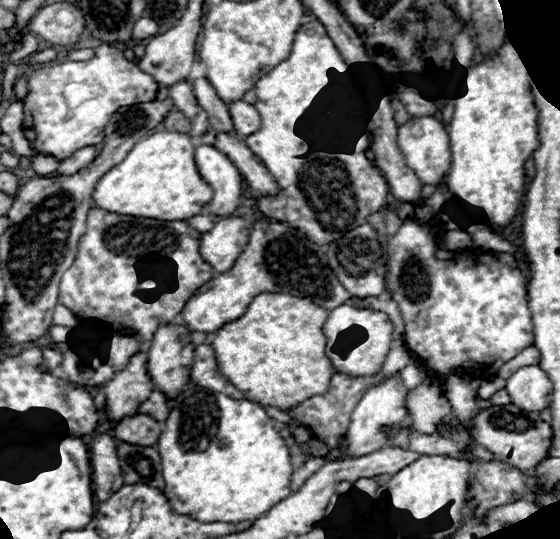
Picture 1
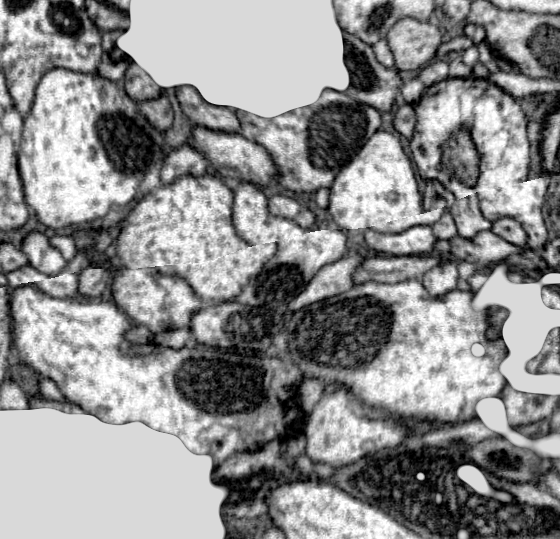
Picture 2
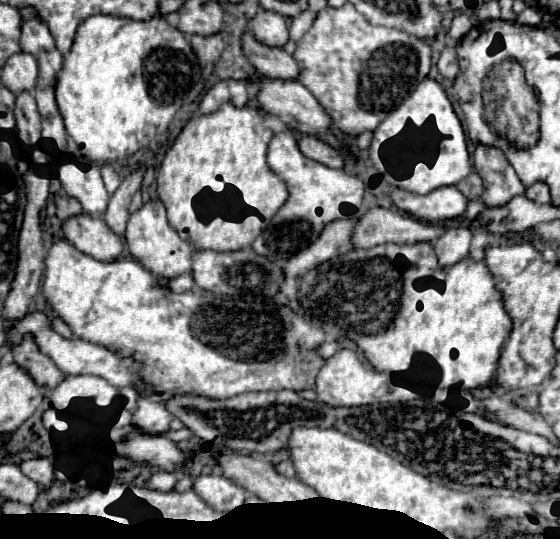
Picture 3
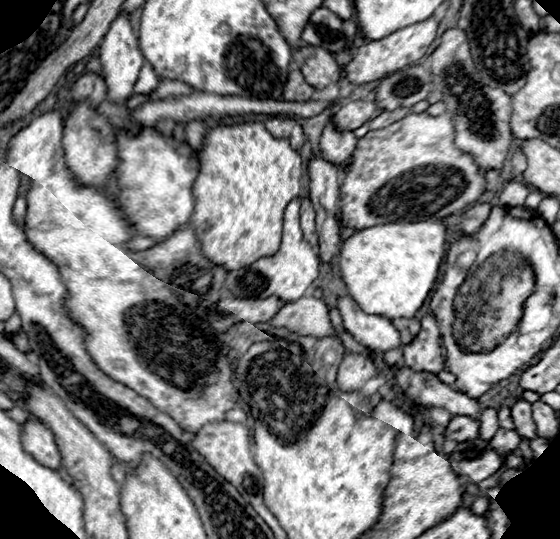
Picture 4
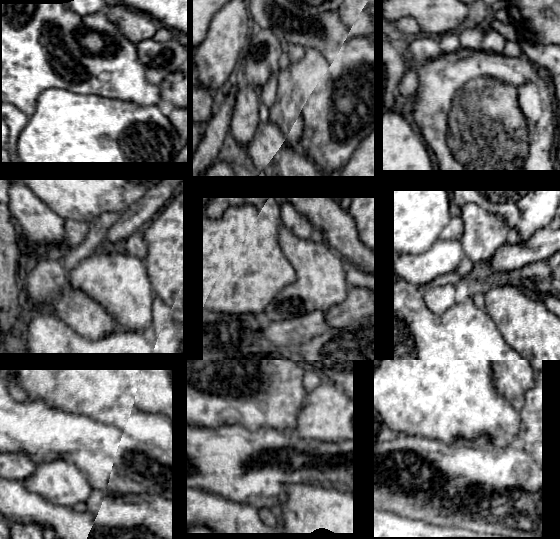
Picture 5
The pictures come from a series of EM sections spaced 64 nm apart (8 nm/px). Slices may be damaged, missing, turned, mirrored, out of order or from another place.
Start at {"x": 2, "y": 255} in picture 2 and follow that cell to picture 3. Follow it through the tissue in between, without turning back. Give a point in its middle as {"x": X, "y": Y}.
{"x": 66, "y": 206}

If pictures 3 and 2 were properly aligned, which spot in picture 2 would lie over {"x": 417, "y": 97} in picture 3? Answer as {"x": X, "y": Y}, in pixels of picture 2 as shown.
{"x": 369, "y": 151}

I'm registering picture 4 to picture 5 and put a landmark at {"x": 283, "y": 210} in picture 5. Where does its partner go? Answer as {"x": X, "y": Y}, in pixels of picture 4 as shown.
{"x": 304, "y": 194}

